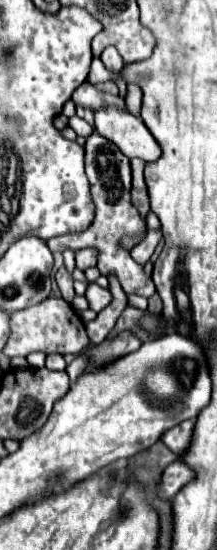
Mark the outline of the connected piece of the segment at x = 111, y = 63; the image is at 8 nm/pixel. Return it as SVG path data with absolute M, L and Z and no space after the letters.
M107 47L107 49L101 53L101 61L103 61L105 67L111 69L111 71L119 71L119 69L123 69L123 65L125 65L125 61L121 59L121 55L119 55L119 51L117 51L115 47Z

